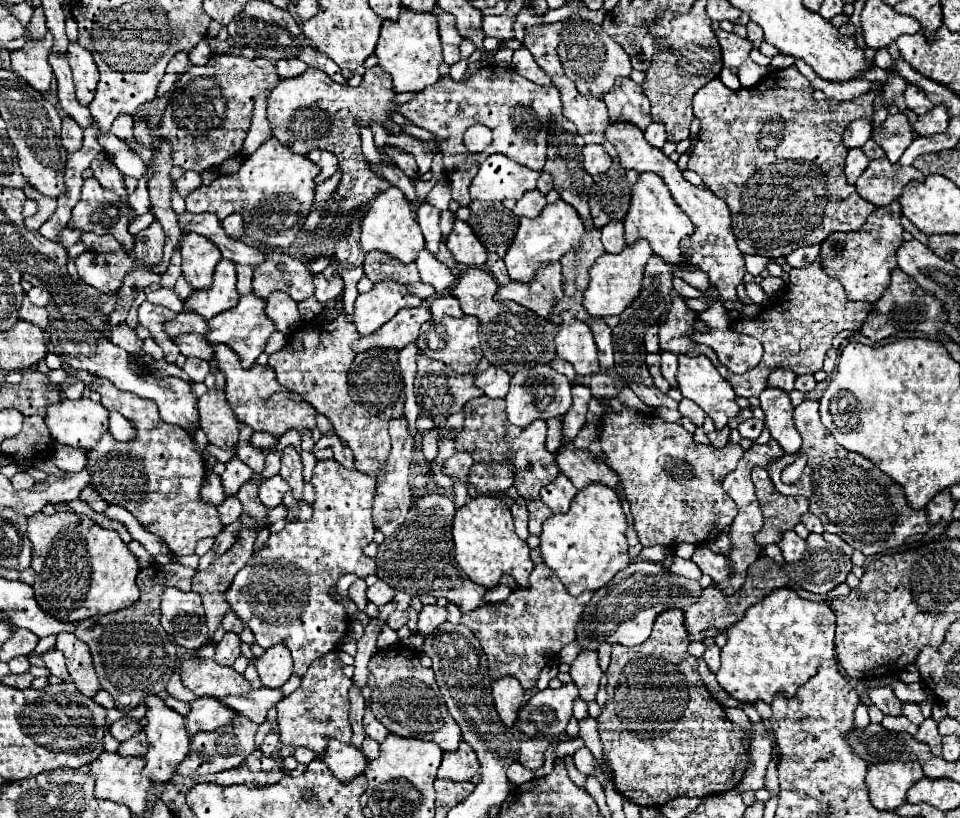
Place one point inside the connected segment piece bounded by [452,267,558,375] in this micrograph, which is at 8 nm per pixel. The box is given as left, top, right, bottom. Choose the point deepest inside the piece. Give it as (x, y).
(512, 338)

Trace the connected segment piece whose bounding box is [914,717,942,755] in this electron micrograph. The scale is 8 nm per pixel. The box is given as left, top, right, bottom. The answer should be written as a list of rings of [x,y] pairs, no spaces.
[[[928,717],[928,719],[922,721],[922,725],[918,727],[918,731],[914,733],[914,739],[926,743],[934,755],[940,755],[940,749],[942,749],[940,739],[942,737],[940,737],[940,733],[936,729],[936,721],[932,717]]]

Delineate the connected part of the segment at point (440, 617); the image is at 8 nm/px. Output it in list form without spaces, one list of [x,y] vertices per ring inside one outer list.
[[[426,605],[420,615],[418,615],[418,633],[428,635],[432,633],[438,625],[446,621],[446,609],[438,605]]]

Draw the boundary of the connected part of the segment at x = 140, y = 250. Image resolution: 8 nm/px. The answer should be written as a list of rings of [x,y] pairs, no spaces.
[[[154,221],[150,227],[142,229],[136,235],[136,245],[132,253],[140,263],[150,267],[162,259],[162,247],[164,247],[164,231],[158,225],[158,221]]]

